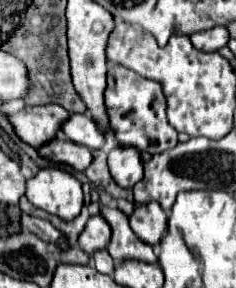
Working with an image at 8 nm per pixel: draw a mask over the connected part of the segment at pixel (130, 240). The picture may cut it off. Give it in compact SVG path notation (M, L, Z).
M100 206L100 216L110 224L112 228L112 240L108 244L108 254L114 258L114 262L122 260L138 260L138 262L148 262L154 264L158 258L152 250L152 246L142 244L136 234L132 232L128 224L128 216L120 212L118 208L106 208Z

